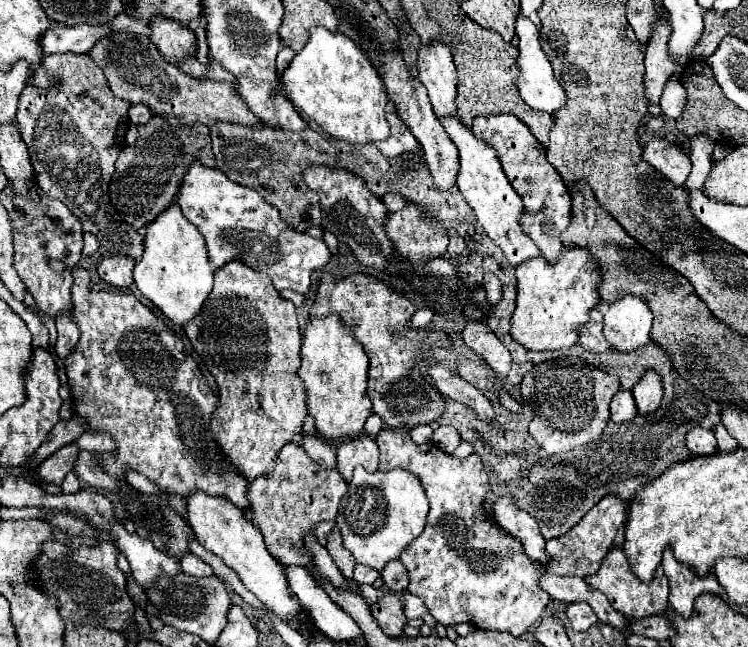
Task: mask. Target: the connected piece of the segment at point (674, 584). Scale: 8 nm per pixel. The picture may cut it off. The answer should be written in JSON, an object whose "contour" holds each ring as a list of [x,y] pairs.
{"contour":[[[667,548],[663,554],[663,570],[669,578],[669,606],[683,618],[689,618],[693,614],[693,602],[699,594],[721,594],[719,582],[715,580],[713,572],[699,576],[691,566],[681,564],[673,556],[671,548]]]}

